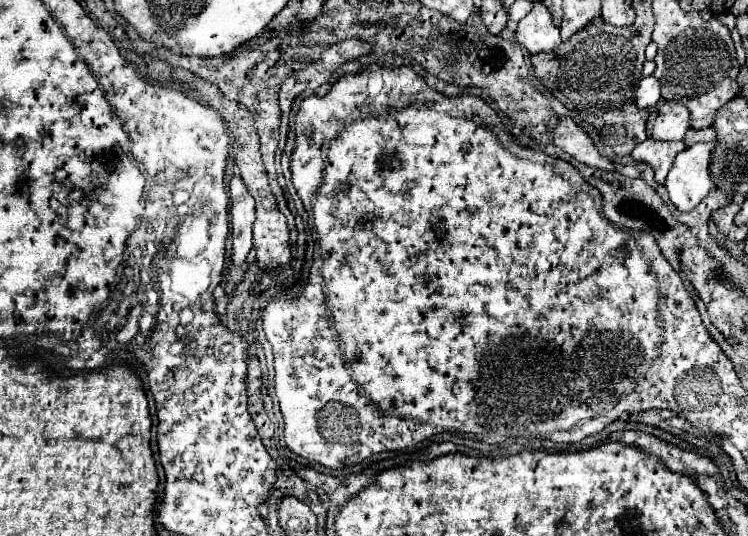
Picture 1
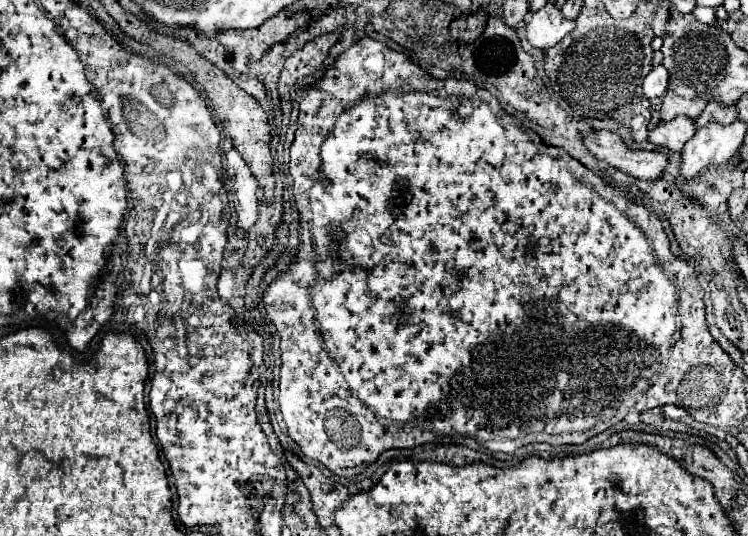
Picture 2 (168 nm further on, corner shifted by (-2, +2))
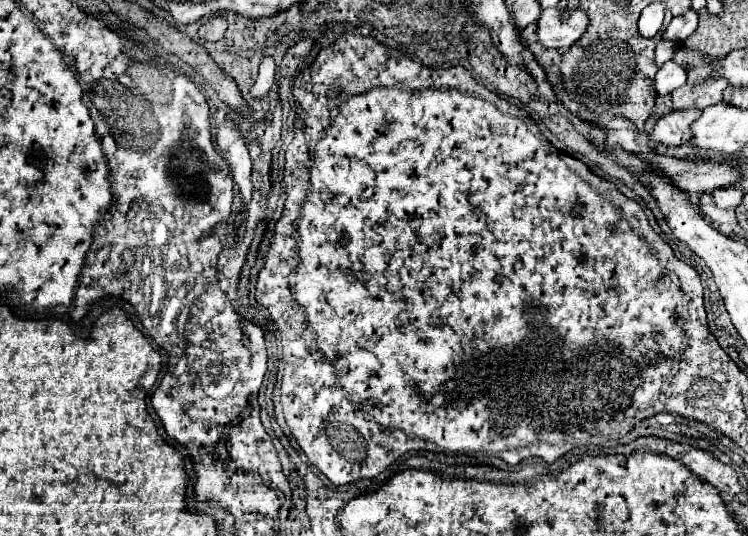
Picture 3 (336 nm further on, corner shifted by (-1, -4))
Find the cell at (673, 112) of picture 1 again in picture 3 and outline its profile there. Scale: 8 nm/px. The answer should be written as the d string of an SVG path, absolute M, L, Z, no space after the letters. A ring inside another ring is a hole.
M709 79L701 85L685 85L679 87L671 93L673 97L673 111L683 111L689 107L697 107L697 109L705 109L709 105L717 105L721 103L721 93L729 83L725 83L725 79Z

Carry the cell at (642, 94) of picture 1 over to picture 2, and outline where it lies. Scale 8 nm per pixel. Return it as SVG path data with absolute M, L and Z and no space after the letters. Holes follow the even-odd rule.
M664 65L654 67L646 75L642 87L644 87L644 95L648 99L654 99L654 97L660 97L662 93L666 93L666 89L668 89L668 71L666 71L666 67Z

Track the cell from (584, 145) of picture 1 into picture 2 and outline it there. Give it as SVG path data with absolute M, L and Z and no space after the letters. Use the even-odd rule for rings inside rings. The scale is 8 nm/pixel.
M592 131L584 137L586 147L616 169L630 173L638 179L660 179L668 167L668 155L662 151L634 149L624 143L624 139L612 131Z

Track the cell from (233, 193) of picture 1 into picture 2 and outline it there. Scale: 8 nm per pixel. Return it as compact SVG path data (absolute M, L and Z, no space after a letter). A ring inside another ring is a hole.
M228 147L224 151L226 155L226 181L230 187L230 193L236 199L236 211L238 211L238 225L242 231L248 231L260 213L258 205L258 183L248 167L248 163L240 157L240 153L234 147Z

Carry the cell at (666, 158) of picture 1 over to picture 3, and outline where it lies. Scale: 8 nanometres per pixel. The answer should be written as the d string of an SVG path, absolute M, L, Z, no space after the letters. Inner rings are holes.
M685 109L685 111L671 111L663 115L651 131L651 139L659 141L667 147L681 147L683 143L691 141L689 125L701 115L699 109Z

